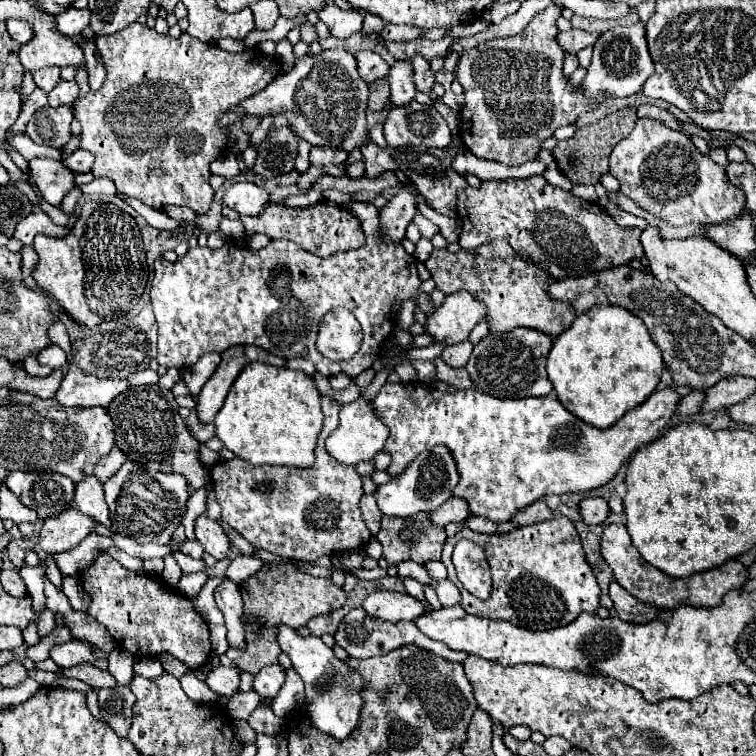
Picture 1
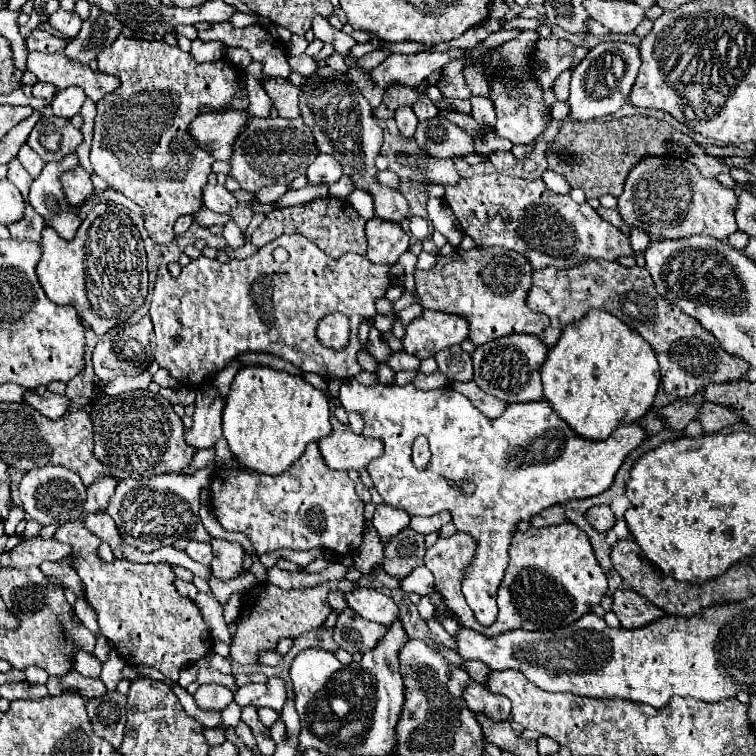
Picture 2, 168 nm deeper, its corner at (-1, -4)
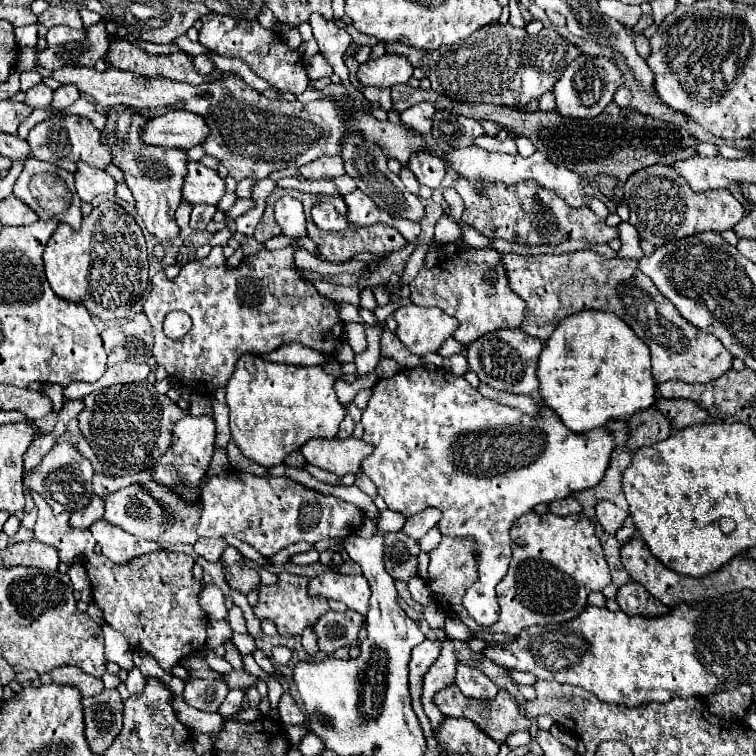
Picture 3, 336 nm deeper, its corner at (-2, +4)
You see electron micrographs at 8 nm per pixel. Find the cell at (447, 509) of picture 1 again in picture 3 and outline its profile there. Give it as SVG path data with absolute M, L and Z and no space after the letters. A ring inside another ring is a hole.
M427 508L427 510L423 510L423 512L415 514L415 516L411 516L411 518L405 522L403 532L405 532L409 538L413 538L413 540L419 542L419 540L439 522L439 518L441 518L441 512L439 512L439 510Z

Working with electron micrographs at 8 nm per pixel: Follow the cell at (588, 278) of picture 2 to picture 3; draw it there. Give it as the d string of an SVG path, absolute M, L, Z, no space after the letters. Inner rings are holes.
M579 250L561 256L519 256L511 252L501 256L501 264L505 266L511 290L525 300L527 306L519 330L541 342L551 336L563 318L579 310L603 310L617 314L645 344L649 344L653 380L657 384L667 380L705 384L731 370L733 356L727 348L713 334L683 320L679 310L659 294L651 278L637 268L637 260L607 260L591 250Z

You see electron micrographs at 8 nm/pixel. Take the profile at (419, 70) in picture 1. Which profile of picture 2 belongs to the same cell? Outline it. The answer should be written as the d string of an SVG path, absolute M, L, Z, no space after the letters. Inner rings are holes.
M418 92L418 102L412 106L416 110L416 116L420 120L426 120L426 118L434 118L438 114L438 108L436 104L428 98L426 92Z

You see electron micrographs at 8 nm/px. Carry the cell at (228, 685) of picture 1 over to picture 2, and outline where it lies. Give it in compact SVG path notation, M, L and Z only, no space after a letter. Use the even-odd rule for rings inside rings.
M204 684L198 688L194 698L196 698L196 704L204 710L224 710L234 700L234 694L226 686Z

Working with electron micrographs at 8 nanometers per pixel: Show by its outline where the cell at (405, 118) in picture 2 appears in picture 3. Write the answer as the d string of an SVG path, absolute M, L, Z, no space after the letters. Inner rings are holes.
M415 154L409 162L409 170L417 176L419 184L425 184L429 188L439 188L443 176L445 176L445 166L443 162L433 156L433 154Z

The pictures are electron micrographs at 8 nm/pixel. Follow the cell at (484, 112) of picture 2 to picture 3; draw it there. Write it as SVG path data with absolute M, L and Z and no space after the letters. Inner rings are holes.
M495 124L499 130L505 130L508 133L508 137L512 138L515 141L517 150L522 156L528 157L536 151L534 145L527 138L523 136L515 136L515 134L513 134L508 128L501 126L501 124Z

